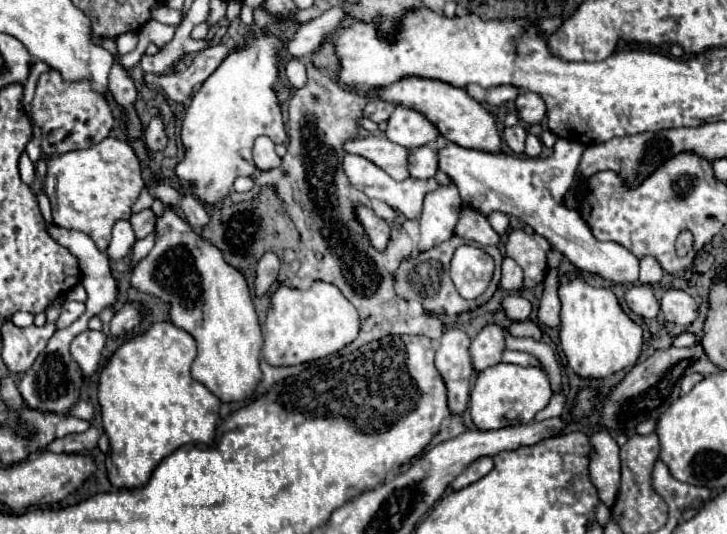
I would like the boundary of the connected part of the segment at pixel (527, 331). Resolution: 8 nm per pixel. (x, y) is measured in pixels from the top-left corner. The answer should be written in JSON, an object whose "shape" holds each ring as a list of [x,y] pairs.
{"shape":[[[519,321],[519,323],[511,323],[507,329],[513,337],[531,337],[531,339],[541,339],[541,329],[537,323],[533,321]]]}

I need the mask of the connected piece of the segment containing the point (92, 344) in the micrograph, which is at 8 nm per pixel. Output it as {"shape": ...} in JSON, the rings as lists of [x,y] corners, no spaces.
{"shape":[[[87,329],[85,333],[79,333],[73,339],[71,355],[79,363],[79,367],[81,367],[85,377],[91,375],[97,369],[103,345],[105,345],[105,335],[99,333],[99,331],[89,331]]]}

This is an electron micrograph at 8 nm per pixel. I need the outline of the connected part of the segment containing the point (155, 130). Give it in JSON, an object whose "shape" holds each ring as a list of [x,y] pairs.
{"shape":[[[155,115],[153,121],[147,125],[145,137],[147,137],[147,147],[149,147],[149,149],[153,149],[153,151],[165,149],[165,145],[167,145],[167,135],[165,135],[165,127],[163,127],[163,119],[161,119],[159,115]]]}

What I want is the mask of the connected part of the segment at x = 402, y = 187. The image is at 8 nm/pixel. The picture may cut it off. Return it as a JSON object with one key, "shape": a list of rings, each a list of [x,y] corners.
{"shape":[[[347,155],[343,161],[343,169],[349,177],[349,181],[363,191],[369,199],[379,199],[387,205],[391,205],[393,209],[401,211],[407,219],[419,219],[421,217],[421,209],[423,209],[423,199],[425,193],[431,193],[433,189],[437,189],[437,181],[435,179],[405,179],[405,181],[393,181],[383,169],[377,169],[377,165],[373,165],[369,159],[361,157],[361,155]]]}

